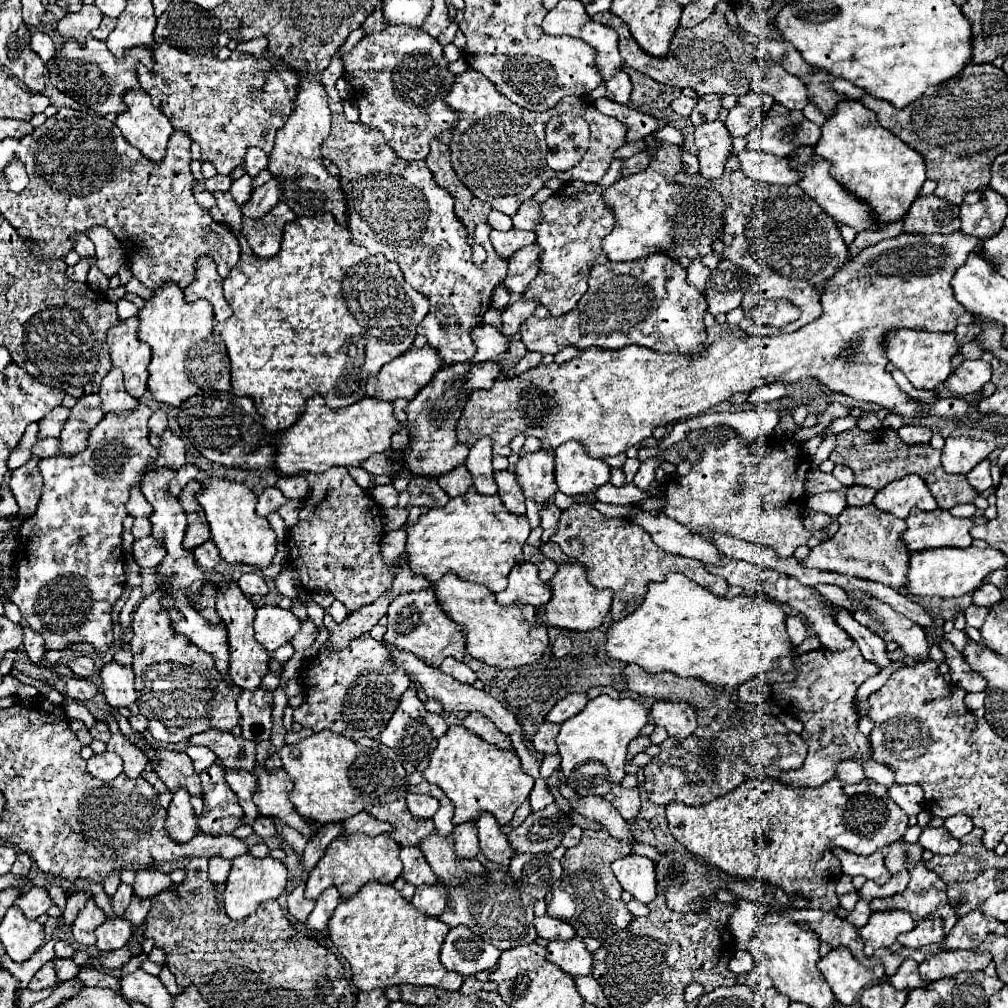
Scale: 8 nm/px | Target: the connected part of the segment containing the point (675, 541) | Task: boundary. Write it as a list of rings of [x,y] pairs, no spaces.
[[[639,512],[633,522],[651,534],[653,542],[665,552],[701,560],[703,564],[721,564],[725,554],[699,534],[691,534],[679,522],[667,518],[663,512]]]

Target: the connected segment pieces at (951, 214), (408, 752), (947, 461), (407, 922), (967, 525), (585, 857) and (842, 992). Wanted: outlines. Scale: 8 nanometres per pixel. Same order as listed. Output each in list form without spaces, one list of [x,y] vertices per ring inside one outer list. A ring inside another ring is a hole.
[[[919,196],[915,204],[909,208],[903,220],[903,232],[909,234],[953,234],[959,230],[959,206],[941,200],[937,196]]]
[[[407,688],[405,694],[401,696],[401,704],[397,706],[397,712],[393,712],[389,726],[385,726],[385,730],[381,732],[379,740],[389,746],[391,750],[397,752],[397,756],[403,760],[403,766],[407,770],[407,774],[411,772],[423,772],[429,764],[429,758],[433,754],[433,750],[437,748],[437,740],[449,730],[447,722],[433,712],[425,710],[425,704],[417,698],[417,690],[415,688]]]
[[[949,436],[945,438],[945,448],[941,454],[941,464],[947,474],[967,474],[973,466],[985,460],[997,444],[991,440],[979,440],[971,436]]]
[[[367,882],[353,898],[343,900],[329,924],[329,938],[337,946],[337,950],[345,956],[345,960],[351,966],[353,972],[353,984],[357,990],[375,990],[375,988],[389,988],[397,984],[415,984],[415,986],[435,986],[435,988],[445,988],[445,990],[459,990],[463,984],[463,976],[457,972],[449,972],[441,962],[439,962],[439,950],[443,946],[443,940],[449,932],[449,926],[443,924],[441,920],[427,918],[421,912],[417,912],[411,902],[407,902],[393,886],[383,886],[379,882]]]
[[[913,508],[909,512],[905,544],[909,552],[923,552],[925,548],[967,548],[971,546],[969,530],[975,526],[971,518],[955,518],[949,510],[933,510],[923,512]]]
[[[583,830],[581,842],[569,848],[561,858],[563,876],[559,878],[557,888],[565,890],[575,902],[575,914],[567,918],[567,922],[577,930],[579,936],[605,940],[613,932],[629,926],[629,922],[633,920],[633,914],[621,900],[623,888],[611,872],[611,862],[627,854],[631,854],[631,846],[613,840],[605,830]]]
[[[845,946],[833,948],[825,958],[817,962],[817,968],[831,986],[835,998],[845,1006],[853,1004],[865,986],[871,986],[885,976],[883,964],[865,968]]]

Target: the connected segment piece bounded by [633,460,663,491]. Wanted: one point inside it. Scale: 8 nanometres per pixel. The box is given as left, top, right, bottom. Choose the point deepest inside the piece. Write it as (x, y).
(646, 475)

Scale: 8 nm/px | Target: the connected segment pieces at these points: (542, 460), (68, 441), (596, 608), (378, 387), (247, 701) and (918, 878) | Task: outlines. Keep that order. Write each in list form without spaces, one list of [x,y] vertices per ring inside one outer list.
[[[539,450],[521,456],[515,472],[525,496],[537,502],[547,502],[555,496],[557,484],[553,480],[553,452]]]
[[[89,394],[77,400],[71,408],[69,420],[59,436],[61,440],[61,454],[77,454],[87,446],[87,438],[91,428],[95,428],[105,414],[101,412],[101,400],[97,394]]]
[[[561,564],[555,578],[549,582],[553,596],[547,604],[537,608],[537,622],[545,626],[559,626],[567,630],[579,630],[587,632],[593,628],[599,628],[603,620],[609,614],[613,592],[609,590],[597,590],[587,582],[587,570],[581,568],[581,564]]]
[[[409,348],[409,352],[393,358],[379,370],[379,374],[371,376],[365,392],[367,396],[377,396],[381,400],[413,400],[441,366],[443,360],[437,356],[435,348]]]
[[[263,686],[255,692],[241,692],[237,700],[237,710],[241,714],[241,730],[243,738],[253,742],[269,740],[271,736],[271,708],[273,708],[273,694],[267,692]]]
[[[917,862],[911,868],[911,882],[901,894],[889,898],[877,898],[871,902],[873,912],[881,910],[907,910],[915,922],[935,913],[943,920],[945,934],[948,934],[957,922],[955,910],[945,894],[945,882],[929,872],[923,862]]]

